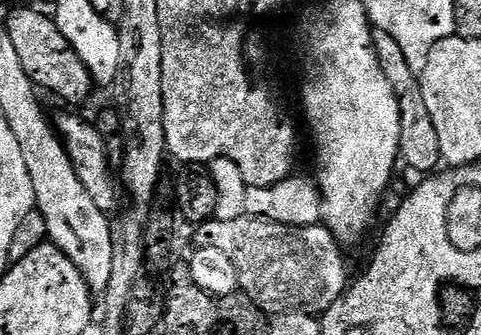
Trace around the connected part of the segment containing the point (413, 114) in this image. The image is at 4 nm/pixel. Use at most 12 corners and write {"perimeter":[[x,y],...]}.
{"perimeter":[[372,30],[398,103],[399,157],[416,173],[441,163],[420,76],[389,33]]}

